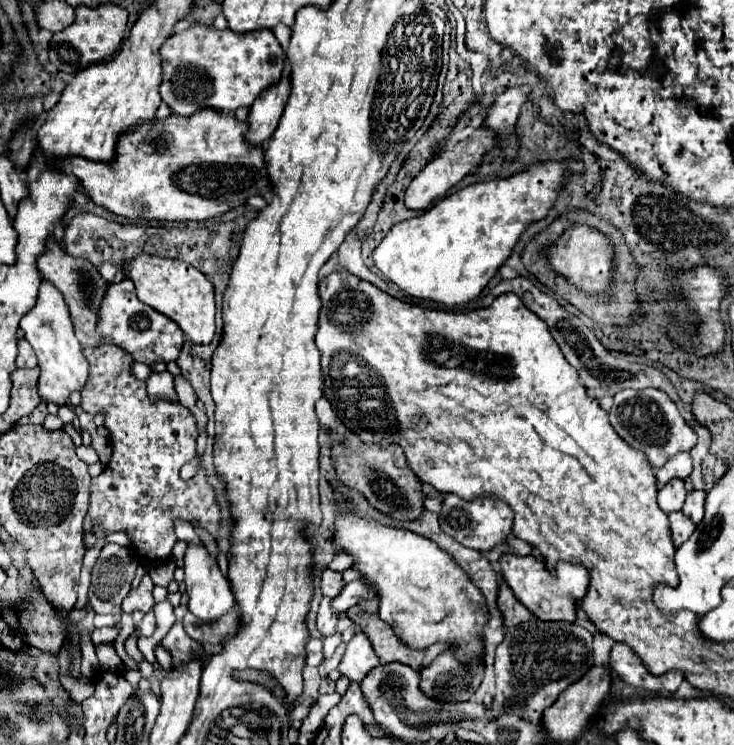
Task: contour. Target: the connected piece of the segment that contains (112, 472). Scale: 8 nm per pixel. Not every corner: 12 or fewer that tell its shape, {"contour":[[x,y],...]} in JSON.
{"contour":[[115,345],[85,347],[81,409],[105,413],[111,461],[85,531],[125,531],[165,561],[175,519],[221,529],[197,423],[151,401]]}

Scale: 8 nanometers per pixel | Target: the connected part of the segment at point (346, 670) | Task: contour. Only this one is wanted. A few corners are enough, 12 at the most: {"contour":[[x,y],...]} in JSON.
{"contour":[[357,631],[347,643],[339,673],[361,681],[379,659]]}

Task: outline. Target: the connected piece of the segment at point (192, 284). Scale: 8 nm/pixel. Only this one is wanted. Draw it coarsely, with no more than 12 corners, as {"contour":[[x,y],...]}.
{"contour":[[179,259],[125,265],[137,297],[197,345],[215,335],[213,283]]}

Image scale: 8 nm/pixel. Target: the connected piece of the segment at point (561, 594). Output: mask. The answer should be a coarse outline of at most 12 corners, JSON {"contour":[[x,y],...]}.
{"contour":[[499,557],[501,577],[541,621],[573,621],[585,567]]}

